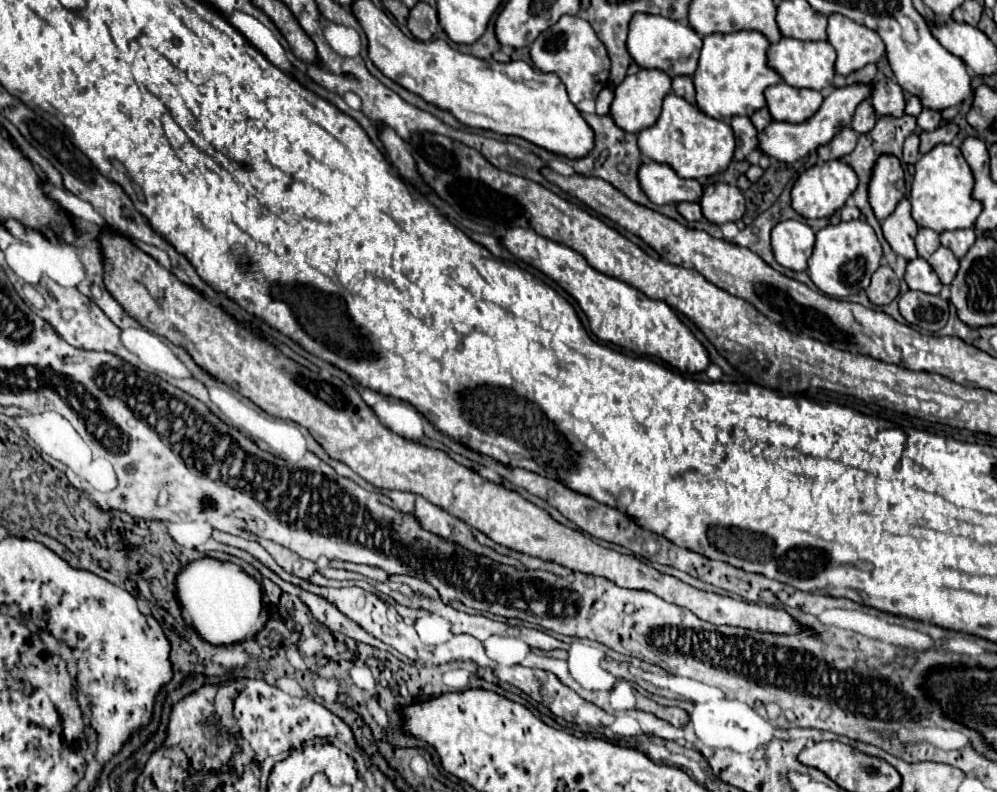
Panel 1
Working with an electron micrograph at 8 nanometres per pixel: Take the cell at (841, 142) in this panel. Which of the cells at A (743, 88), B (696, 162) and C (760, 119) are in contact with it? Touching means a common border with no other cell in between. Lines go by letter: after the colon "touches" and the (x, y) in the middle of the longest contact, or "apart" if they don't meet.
A: apart
B: apart
C: apart

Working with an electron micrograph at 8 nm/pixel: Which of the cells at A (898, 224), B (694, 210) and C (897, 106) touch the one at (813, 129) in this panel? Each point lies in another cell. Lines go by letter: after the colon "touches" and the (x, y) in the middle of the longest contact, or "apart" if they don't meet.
A: apart
B: apart
C: touches (872, 90)

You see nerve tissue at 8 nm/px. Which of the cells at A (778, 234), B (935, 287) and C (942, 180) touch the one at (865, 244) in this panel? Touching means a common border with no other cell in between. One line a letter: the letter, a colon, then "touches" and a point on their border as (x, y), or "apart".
A: touches (811, 253)
B: apart
C: apart

